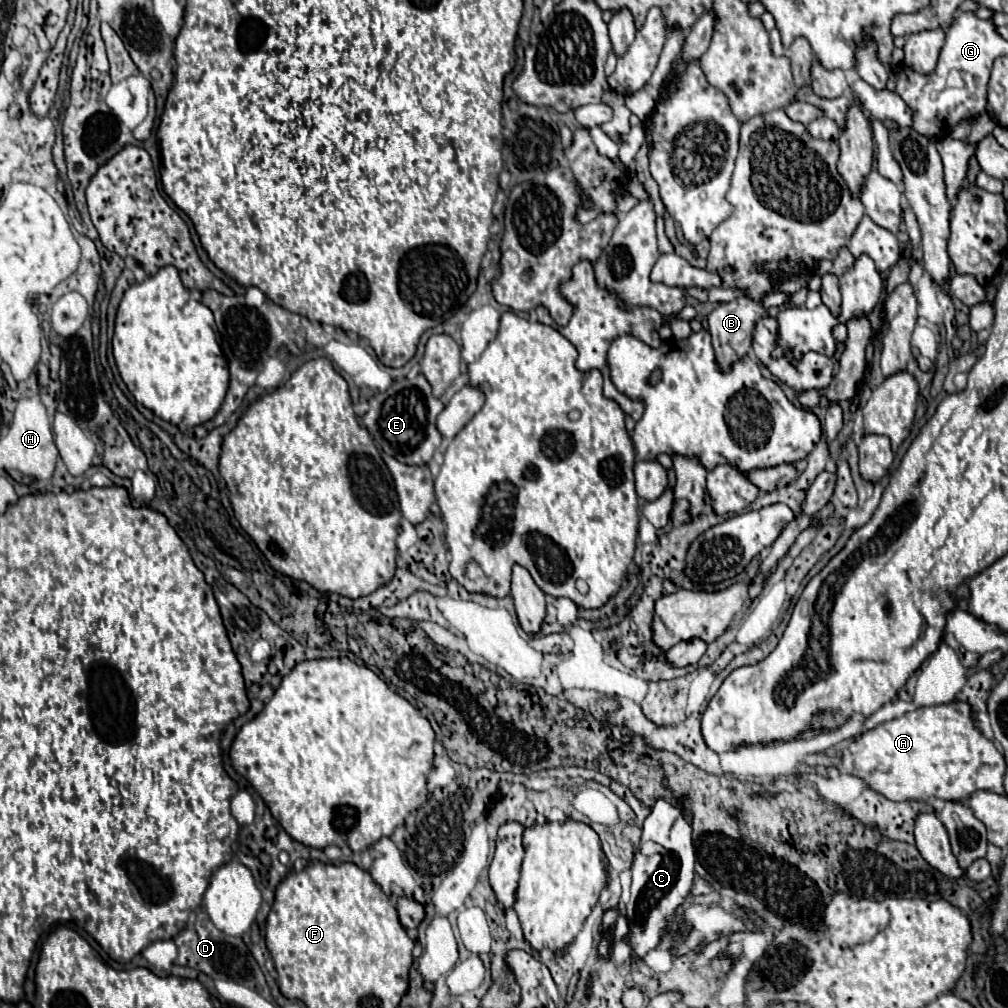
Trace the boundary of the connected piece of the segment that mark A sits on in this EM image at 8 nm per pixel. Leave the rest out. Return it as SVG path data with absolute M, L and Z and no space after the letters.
M952 701L934 707L918 707L904 717L892 719L864 733L860 741L852 741L852 745L842 751L840 771L864 779L868 787L882 791L882 795L892 801L928 801L930 797L938 797L944 801L964 801L980 789L1004 795L1002 781L1006 773L1006 761L996 745L986 739L982 731L974 725L972 707L962 701Z

